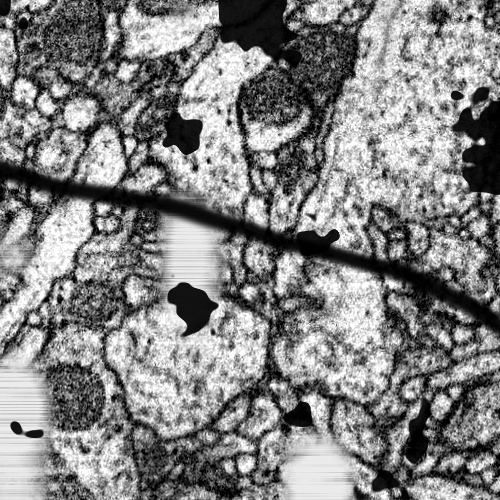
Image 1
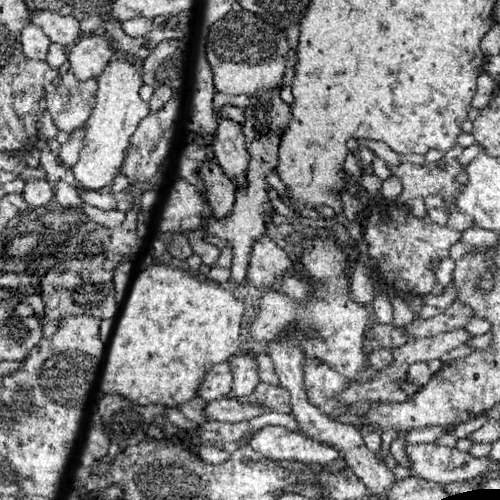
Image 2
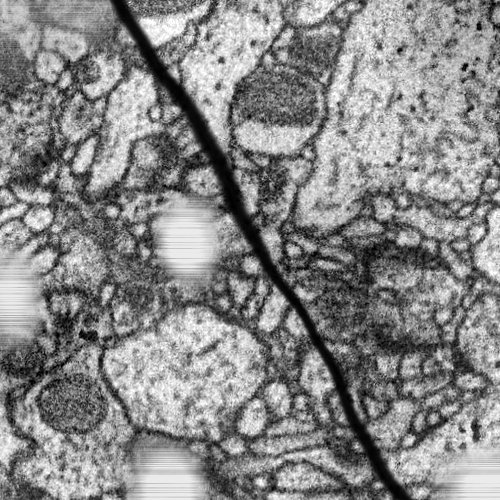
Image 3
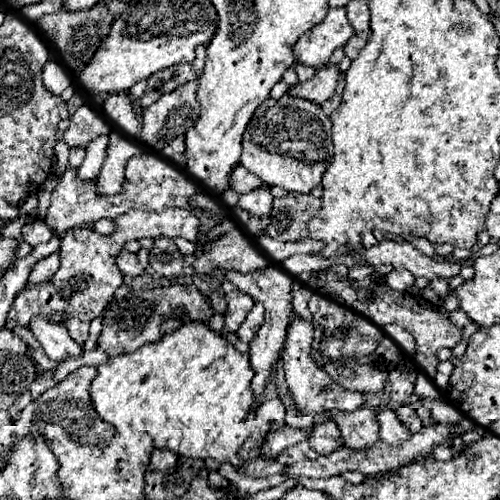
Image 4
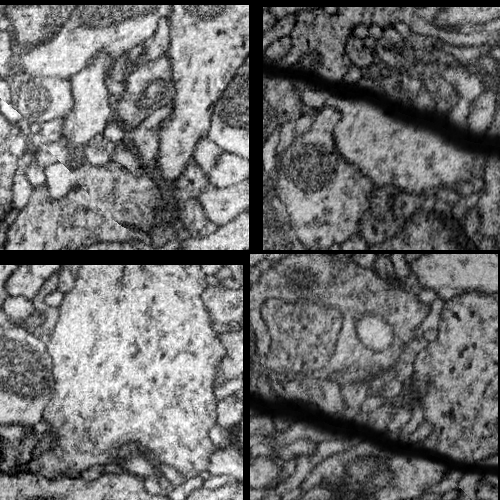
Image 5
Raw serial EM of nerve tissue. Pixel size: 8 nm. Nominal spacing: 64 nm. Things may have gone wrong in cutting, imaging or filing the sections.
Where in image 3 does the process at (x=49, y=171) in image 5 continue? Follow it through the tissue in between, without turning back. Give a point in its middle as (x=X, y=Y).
(x=84, y=159)

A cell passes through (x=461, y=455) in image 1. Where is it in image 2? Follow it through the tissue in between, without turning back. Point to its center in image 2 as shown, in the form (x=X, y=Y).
(x=426, y=436)

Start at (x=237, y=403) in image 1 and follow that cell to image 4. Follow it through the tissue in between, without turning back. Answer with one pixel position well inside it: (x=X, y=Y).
(x=273, y=446)

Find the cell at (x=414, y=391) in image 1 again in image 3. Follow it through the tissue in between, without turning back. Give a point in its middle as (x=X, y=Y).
(x=375, y=409)

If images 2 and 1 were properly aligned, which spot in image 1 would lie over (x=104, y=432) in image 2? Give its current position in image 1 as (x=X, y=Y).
(x=133, y=468)

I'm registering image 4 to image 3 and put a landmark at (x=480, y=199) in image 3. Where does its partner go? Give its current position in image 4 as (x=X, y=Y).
(x=470, y=247)

